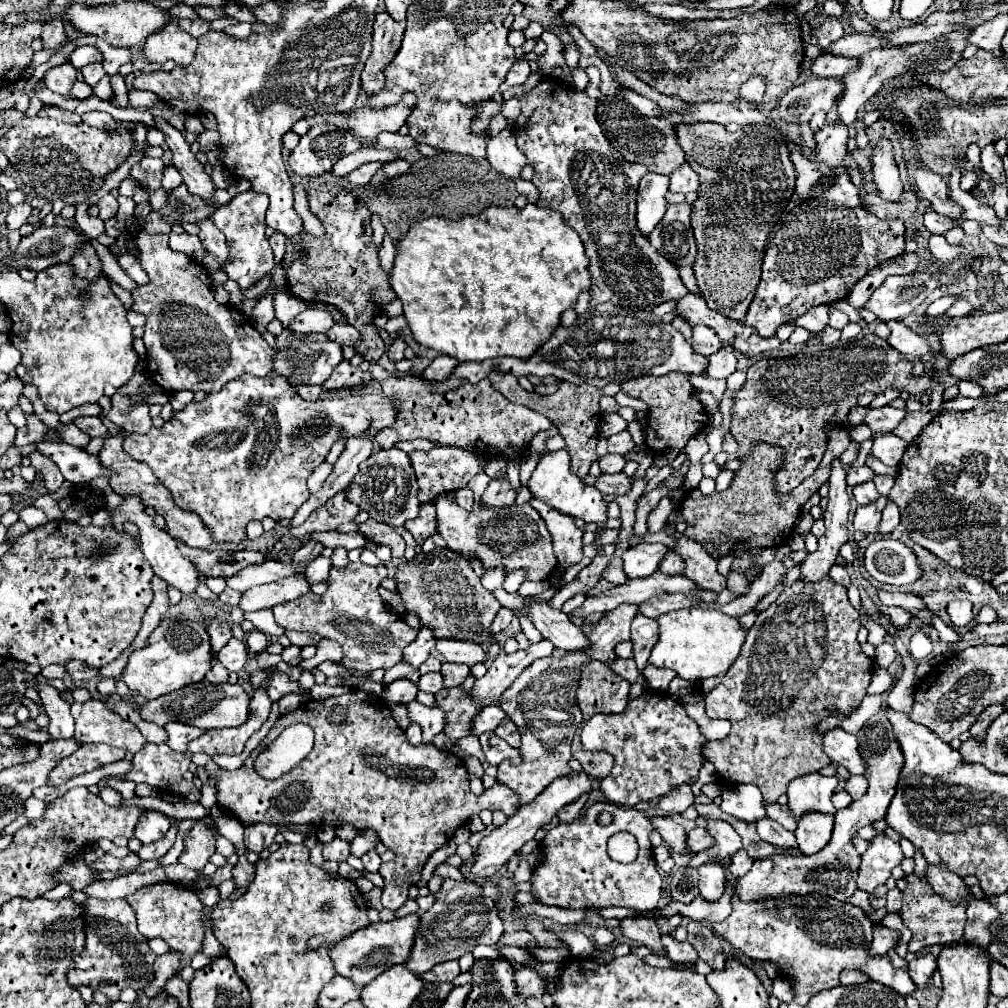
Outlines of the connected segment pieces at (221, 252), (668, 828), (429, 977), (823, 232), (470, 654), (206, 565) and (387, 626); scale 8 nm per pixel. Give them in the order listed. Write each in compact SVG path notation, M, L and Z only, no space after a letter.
M209 218L199 220L197 226L199 226L197 236L201 238L203 248L205 248L207 252L215 254L221 262L225 262L225 260L227 260L227 244L225 244L225 240L223 240L223 232L219 232L219 228L215 228L215 224L213 224Z
M651 816L651 824L661 834L661 838L667 842L671 852L691 854L691 850L687 848L685 830L675 820L671 820L669 816Z
M451 960L451 962L443 962L443 964L433 966L427 974L423 974L423 980L425 982L451 982L459 974L461 974L459 964L455 960Z
M843 124L823 126L815 134L815 142L817 142L815 160L823 162L833 172L835 178L833 178L829 190L825 190L817 196L811 196L809 200L805 200L805 202L797 204L793 210L789 210L785 224L779 228L779 232L775 232L769 238L765 260L763 260L763 276L757 286L755 298L749 306L749 312L745 316L745 322L751 324L763 338L773 336L781 324L799 318L801 314L805 314L809 308L813 308L817 304L833 304L837 300L845 300L849 296L851 288L871 268L875 268L877 264L887 262L891 258L897 258L899 254L905 252L903 220L879 220L861 206L859 190L855 188L855 184L851 182L851 178L847 174L847 164L845 164L847 136L849 134Z
M437 640L435 648L447 662L465 664L469 668L485 662L485 650L477 644L463 644L463 640Z
M177 542L179 550L195 564L197 572L205 576L219 576L229 578L235 576L239 570L263 562L263 554L251 550L195 550L187 548L187 544Z
M349 562L343 568L333 566L325 594L317 596L307 592L295 600L273 606L275 622L285 630L313 632L321 638L339 642L345 654L341 664L355 670L355 676L367 674L369 662L371 672L383 669L386 660L403 658L405 646L411 644L417 636L417 630L409 628L401 616L391 614L385 608L381 596L375 590L375 582L381 582L383 578L387 578L385 566L367 566L363 562Z

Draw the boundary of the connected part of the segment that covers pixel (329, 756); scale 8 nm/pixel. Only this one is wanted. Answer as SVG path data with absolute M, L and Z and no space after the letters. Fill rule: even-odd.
M353 688L351 692L347 692L347 694L343 694L343 696L335 696L335 698L327 698L327 700L315 700L315 710L307 710L307 706L301 706L301 708L297 708L295 712L291 712L291 714L287 714L287 716L281 716L265 740L263 740L261 748L257 748L257 750L255 750L255 752L245 760L245 764L243 764L239 770L235 770L235 772L225 772L225 770L217 768L217 764L215 764L215 762L209 762L209 764L207 764L207 772L209 772L209 776L213 776L213 778L217 780L217 804L219 804L219 806L223 806L223 808L227 808L227 810L231 810L231 812L241 820L241 822L247 822L247 824L257 824L257 822L265 822L265 824L315 824L315 826L333 826L333 828L335 828L335 826L339 826L339 824L345 824L345 822L347 822L347 824L353 824L357 830L373 828L373 830L379 834L381 842L383 842L389 850L393 850L393 852L397 854L397 858L395 858L395 860L388 863L382 863L379 869L379 874L385 878L385 888L383 888L383 898L381 898L381 902L383 902L383 906L385 906L385 908L389 908L389 910L397 910L397 908L401 908L401 906L407 902L407 898L409 898L409 886L421 880L421 870L423 870L423 866L425 866L427 858L429 858L435 850L439 850L443 844L447 844L447 842L453 838L455 830L457 830L459 826L463 826L471 816L479 814L481 810L491 810L491 812L501 810L505 816L513 816L513 814L519 810L519 806L521 806L521 802L519 802L519 794L517 794L517 792L513 792L511 788L507 788L507 786L499 784L499 782L497 782L495 786L491 786L489 790L485 790L483 794L479 794L479 796L471 794L471 790L469 790L469 774L467 774L467 770L465 770L465 766L463 766L461 758L455 758L455 754L453 754L453 752L437 750L435 746L425 746L425 744L421 744L421 746L411 746L411 744L407 742L407 738L405 738L405 732L395 724L395 720L393 720L393 716L391 716L391 710L389 710L387 702L385 702L381 696L373 696L373 694L367 694L367 692L357 690L357 688ZM337 704L343 704L343 706L345 706L345 710L347 710L347 722L345 722L343 726L333 726L333 724L329 724L329 722L327 722L327 716L331 714L331 708L333 708L333 706L337 706ZM293 722L309 724L309 726L315 730L315 746L313 746L311 754L309 754L309 756L307 756L307 758L305 758L305 760L303 760L295 770L291 770L291 772L283 774L279 780L265 780L265 778L261 778L261 776L255 772L255 768L253 768L253 760L255 760L255 758L257 758L257 754L267 746L267 742L275 740L275 738L279 736L279 732L281 732L285 726L293 724ZM265 740L267 740L267 742L265 742ZM441 800L445 800L445 802L447 802L447 808L445 808L441 814L435 814L435 812L433 812L433 808L435 808Z

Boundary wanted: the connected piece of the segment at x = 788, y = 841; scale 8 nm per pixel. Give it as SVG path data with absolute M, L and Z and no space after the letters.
M771 818L769 820L759 820L757 832L759 832L759 836L765 842L769 842L773 846L779 846L779 848L785 848L785 850L797 848L795 834L793 832L787 832L779 822L773 822Z

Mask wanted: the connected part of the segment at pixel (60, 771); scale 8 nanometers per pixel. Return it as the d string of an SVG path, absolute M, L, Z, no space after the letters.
M83 744L75 754L57 764L57 768L49 776L49 784L65 784L79 774L119 762L125 758L125 754L127 752L123 752L123 748L113 748L107 744Z

